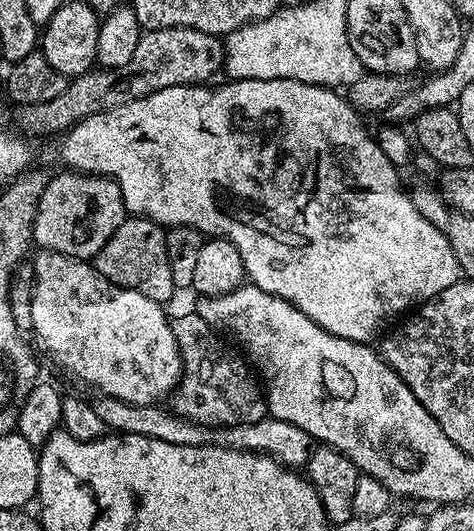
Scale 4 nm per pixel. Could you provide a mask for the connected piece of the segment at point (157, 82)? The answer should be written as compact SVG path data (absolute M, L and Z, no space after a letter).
M182 27L147 30L141 34L129 63L122 68L123 74L128 75L117 80L106 94L104 109L116 109L130 98L146 97L166 87L207 82L222 62L222 43L215 34Z

